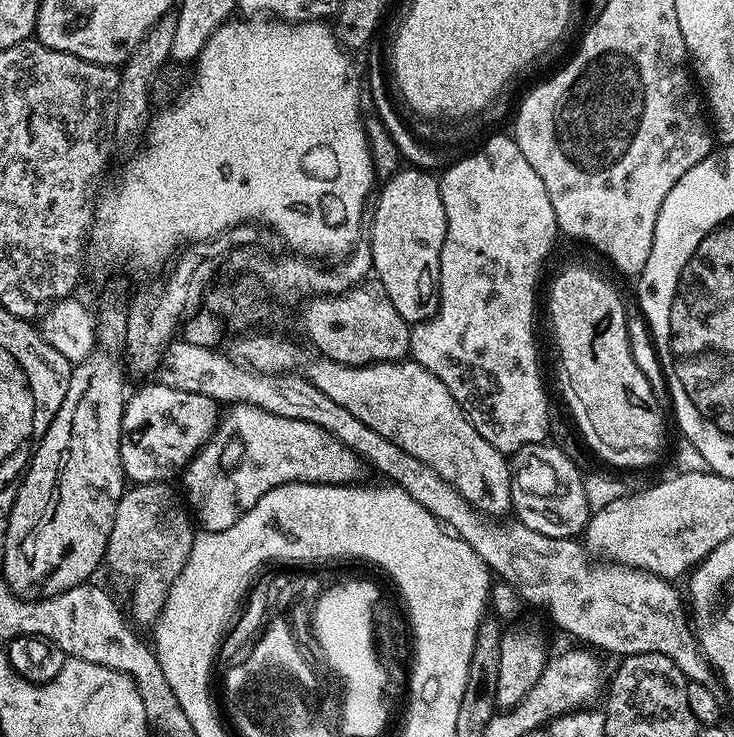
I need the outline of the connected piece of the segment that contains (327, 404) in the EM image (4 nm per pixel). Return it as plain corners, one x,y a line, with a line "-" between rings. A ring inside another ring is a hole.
181,338
167,345
163,368
164,373
158,376
159,383
171,388
206,394
217,402
228,400
253,404
270,414
310,422
334,434
345,446
353,448
357,456
367,463
369,460
389,476
393,485
405,488
432,516
467,542
489,569
511,584
525,601
545,604
553,622
580,639
577,641
622,658
658,652
670,657
689,681
700,684
712,682
713,669
696,647
689,617
688,620
684,617
685,601
681,593
679,596
672,589
673,585
661,576
653,576
651,572
628,564
593,558
576,538
550,538
519,522
512,522
507,528
499,519
485,518
454,485
448,484
426,462
382,438
382,434
370,430
366,422
358,422
350,410
326,398
326,394
322,394
322,390
318,390
318,386
311,384
305,376
295,372
260,372
247,364
236,363
223,351
194,346

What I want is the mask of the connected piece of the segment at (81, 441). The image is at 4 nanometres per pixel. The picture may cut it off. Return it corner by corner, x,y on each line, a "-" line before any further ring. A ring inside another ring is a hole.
104,346
97,347
82,363
73,367
66,398
54,414
54,422
40,439
20,477
18,494
8,515
6,554
2,557
2,578
17,596
36,598
41,594
65,592
74,586
91,581
104,564
104,555
114,526
118,502
126,491
126,477
120,457
120,435
126,403
124,392
125,365

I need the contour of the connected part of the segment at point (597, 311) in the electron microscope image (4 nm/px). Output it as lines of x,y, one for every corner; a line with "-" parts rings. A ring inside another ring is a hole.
564,268
553,278
552,289
548,292
548,316
552,319
556,352
564,371
564,400
572,411
577,430
584,435
593,454
616,468
650,467
664,448
664,416
647,374
640,369
632,353
628,316
615,286
607,284
598,273
588,268

